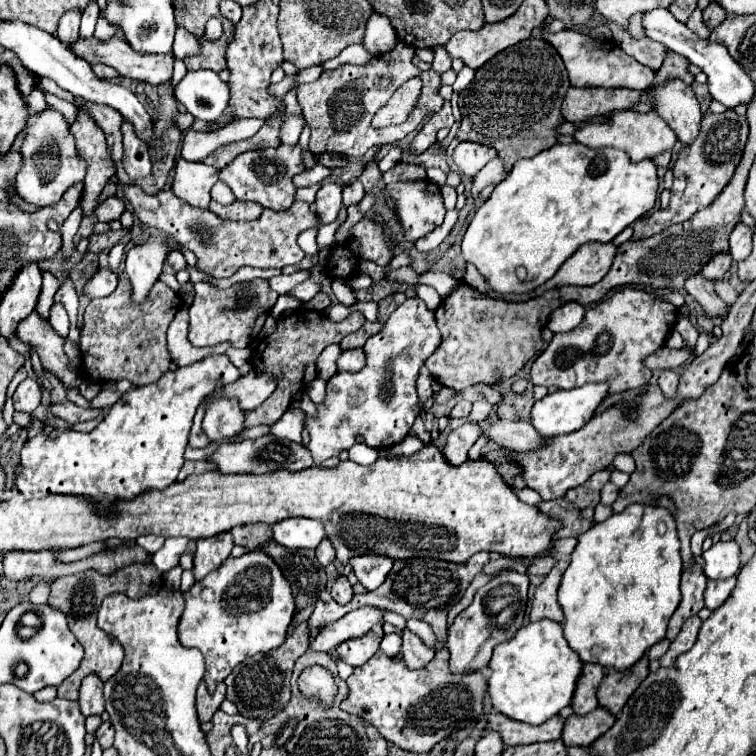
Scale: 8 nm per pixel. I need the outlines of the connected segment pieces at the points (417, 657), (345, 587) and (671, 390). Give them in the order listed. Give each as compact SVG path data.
M407 628L403 630L403 646L401 646L401 656L409 668L423 668L425 664L431 662L435 652L427 648L419 636L409 632Z
M341 576L341 578L333 584L331 596L333 596L333 600L335 600L337 604L347 604L347 602L351 602L351 598L353 598L353 588L351 588L351 584L349 584L349 580L347 580L345 576Z
M663 370L659 374L659 386L663 390L663 394L667 398L673 398L677 392L677 382L679 382L679 374L675 370Z

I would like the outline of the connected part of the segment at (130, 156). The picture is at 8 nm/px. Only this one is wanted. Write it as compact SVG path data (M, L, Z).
M123 118L123 124L121 124L121 132L123 132L123 168L125 172L129 174L129 178L137 180L137 178L145 178L151 168L153 168L153 160L149 156L149 148L147 144L143 144L135 130L133 130L133 124L127 122Z

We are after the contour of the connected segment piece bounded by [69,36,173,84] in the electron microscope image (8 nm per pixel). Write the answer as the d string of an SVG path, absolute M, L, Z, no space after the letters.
M95 36L91 38L81 38L69 46L71 52L75 52L77 58L87 60L89 64L107 64L115 68L121 76L133 78L133 80L143 80L149 84L161 84L171 80L173 74L173 56L139 56L137 52L131 52L129 44L123 44L119 36L111 36L107 40L97 40Z

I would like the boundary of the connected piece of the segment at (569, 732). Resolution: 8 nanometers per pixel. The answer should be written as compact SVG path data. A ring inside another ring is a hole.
M597 708L587 716L569 716L563 726L561 740L565 746L589 746L613 726L615 718L605 710Z

